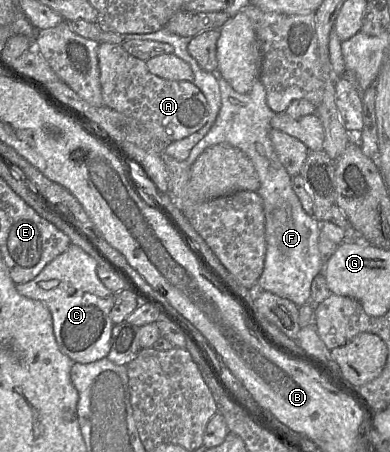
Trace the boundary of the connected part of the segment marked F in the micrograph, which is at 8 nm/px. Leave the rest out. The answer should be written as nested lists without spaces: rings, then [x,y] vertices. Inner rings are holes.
[[[220,76],[218,83],[221,107],[217,119],[209,132],[191,149],[185,163],[191,166],[206,148],[219,143],[228,143],[248,156],[260,181],[257,192],[263,201],[267,241],[264,268],[255,285],[255,292],[269,291],[291,300],[298,307],[302,306],[311,300],[311,283],[314,277],[321,273],[327,260],[350,235],[350,231],[330,221],[319,221],[303,209],[293,190],[292,177],[280,162],[270,139],[270,122],[275,113],[267,105],[262,82],[257,80],[246,94],[236,92]]]

